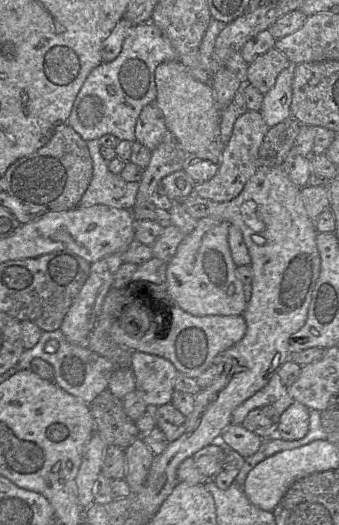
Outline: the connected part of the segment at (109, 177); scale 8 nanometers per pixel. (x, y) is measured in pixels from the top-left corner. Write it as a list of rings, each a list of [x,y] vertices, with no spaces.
[[[98,139],[89,140],[86,143],[92,159],[93,171],[79,206],[106,205],[132,210],[136,203],[139,183],[127,182],[108,169],[108,161],[100,153],[101,146]]]

